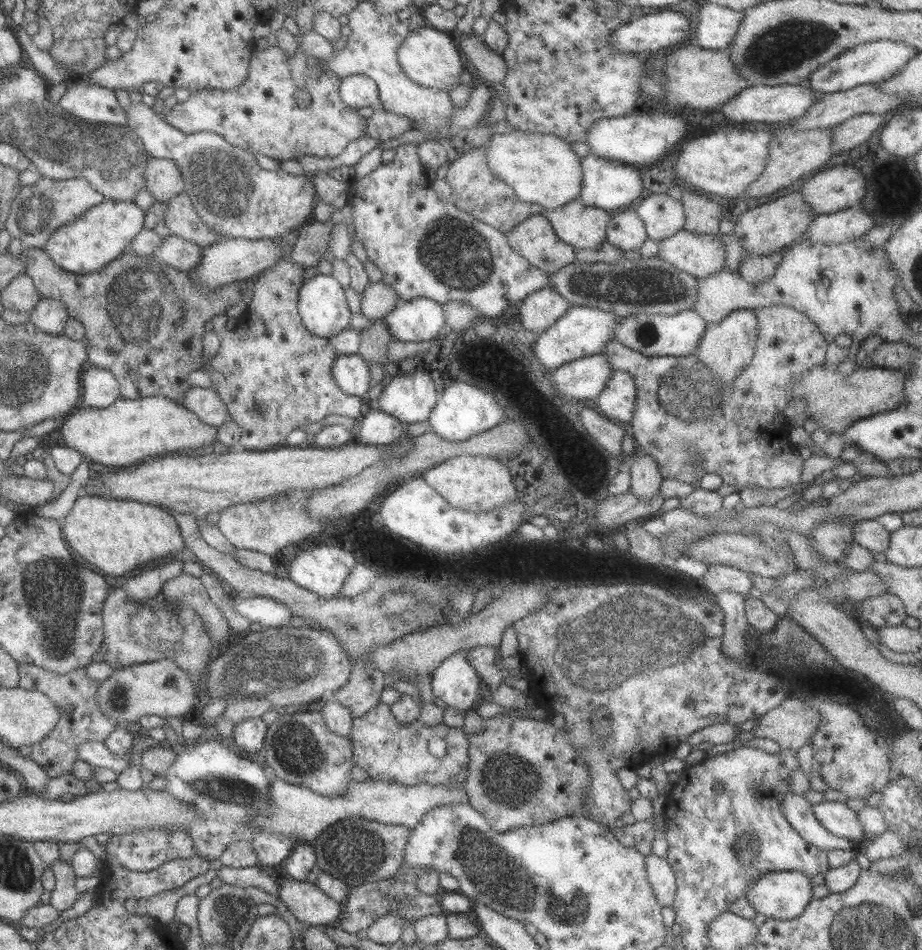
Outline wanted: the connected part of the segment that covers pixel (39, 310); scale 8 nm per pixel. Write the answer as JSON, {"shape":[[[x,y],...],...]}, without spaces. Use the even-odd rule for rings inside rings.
{"shape":[[[42,297],[33,307],[29,321],[35,328],[52,335],[61,335],[69,316],[65,305],[53,297]]]}

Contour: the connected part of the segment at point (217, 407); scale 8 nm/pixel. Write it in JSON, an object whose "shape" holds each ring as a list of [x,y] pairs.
{"shape":[[[192,387],[183,395],[181,404],[209,426],[218,427],[222,422],[229,420],[225,403],[210,387]]]}

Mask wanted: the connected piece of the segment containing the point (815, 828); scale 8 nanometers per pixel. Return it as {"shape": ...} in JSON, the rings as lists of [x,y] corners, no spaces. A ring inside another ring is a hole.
{"shape":[[[785,793],[780,798],[780,811],[791,828],[807,844],[812,844],[825,851],[853,849],[852,841],[827,832],[821,823],[816,821],[812,804],[803,795]]]}

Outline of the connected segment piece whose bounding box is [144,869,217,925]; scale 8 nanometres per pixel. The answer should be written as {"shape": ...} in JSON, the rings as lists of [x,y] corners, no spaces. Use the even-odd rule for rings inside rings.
{"shape":[[[208,869],[204,874],[188,880],[177,888],[159,892],[148,899],[144,899],[145,912],[165,925],[173,923],[173,909],[179,898],[186,894],[193,894],[200,884],[209,883],[215,877],[217,877],[217,872]]]}

